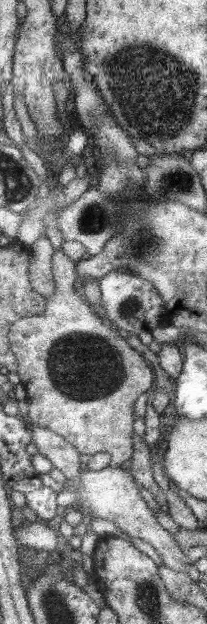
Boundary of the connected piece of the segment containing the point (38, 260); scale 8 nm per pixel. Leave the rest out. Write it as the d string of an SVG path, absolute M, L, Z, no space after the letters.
M39 236L28 247L30 250L29 284L34 292L46 300L53 295L55 285L51 272L53 246L46 236Z

